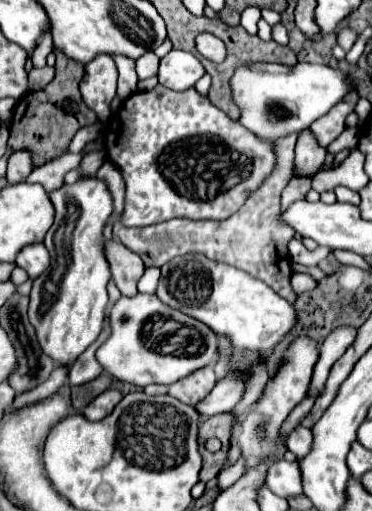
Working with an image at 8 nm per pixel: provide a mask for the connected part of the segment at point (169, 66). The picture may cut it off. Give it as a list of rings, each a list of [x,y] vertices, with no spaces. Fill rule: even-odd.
[[[173,49],[159,63],[159,83],[173,91],[185,91],[187,87],[193,87],[203,75],[205,69],[201,61],[187,51]]]

